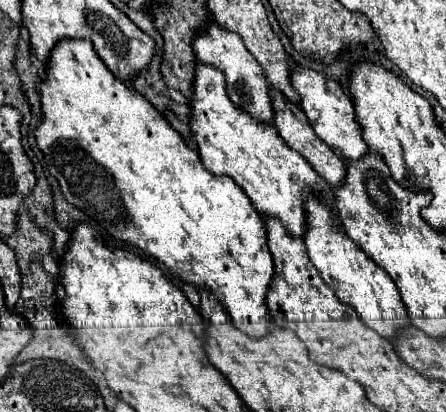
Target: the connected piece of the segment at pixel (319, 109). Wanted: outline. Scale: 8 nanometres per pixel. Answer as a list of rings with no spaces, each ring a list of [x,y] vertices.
[[[294,66],[290,70],[290,80],[302,98],[300,106],[306,112],[308,122],[314,128],[314,132],[318,134],[318,138],[324,140],[344,160],[364,158],[364,154],[368,152],[368,146],[362,140],[362,126],[356,122],[354,104],[348,98],[348,94],[344,92],[344,88],[336,80],[326,78],[322,72],[316,72],[312,68],[302,68],[302,66]]]

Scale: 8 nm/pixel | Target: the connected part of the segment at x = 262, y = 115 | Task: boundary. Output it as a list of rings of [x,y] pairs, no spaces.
[[[216,22],[208,24],[208,28],[196,38],[196,42],[192,44],[196,50],[196,56],[202,64],[212,66],[216,70],[220,70],[226,78],[226,92],[228,98],[246,114],[250,114],[254,120],[260,120],[262,124],[274,126],[274,108],[272,108],[272,96],[270,96],[270,86],[264,78],[262,66],[256,62],[256,58],[246,50],[246,46],[242,44],[240,36],[234,32],[228,32],[224,28],[220,28]]]

